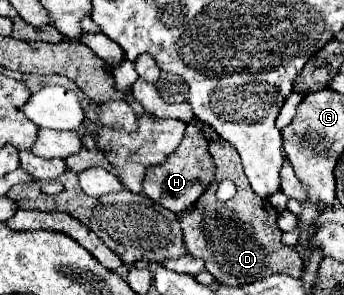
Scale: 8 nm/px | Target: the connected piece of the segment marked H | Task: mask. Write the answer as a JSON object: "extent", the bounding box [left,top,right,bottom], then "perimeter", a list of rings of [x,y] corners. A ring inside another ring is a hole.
{"extent":[144,123,216,213],"perimeter":[[[188,123],[184,139],[180,141],[180,147],[168,157],[164,165],[152,167],[146,177],[144,177],[144,193],[154,201],[160,203],[162,207],[174,211],[174,213],[184,213],[196,199],[210,187],[214,175],[216,175],[216,165],[212,163],[212,155],[208,155],[208,139],[204,139],[202,133],[202,123]]]}

